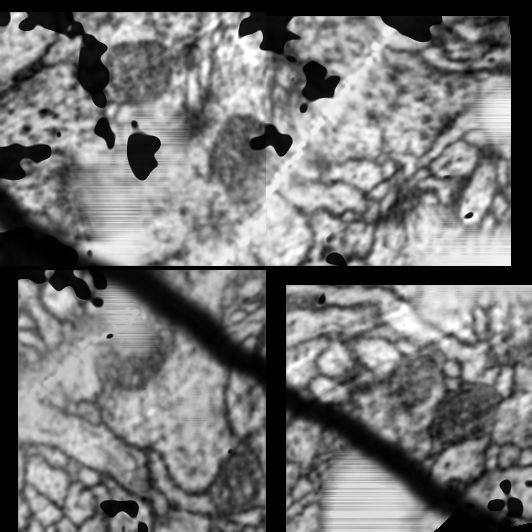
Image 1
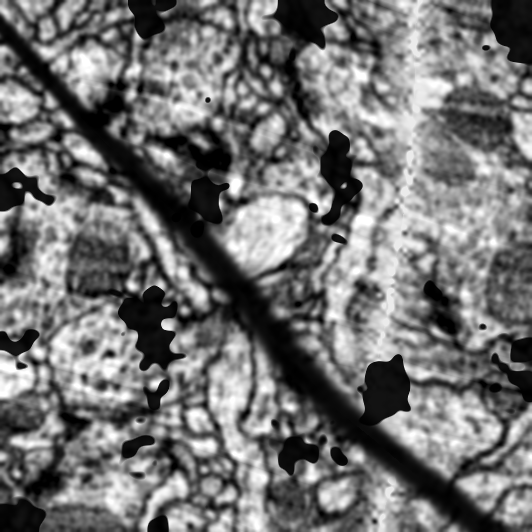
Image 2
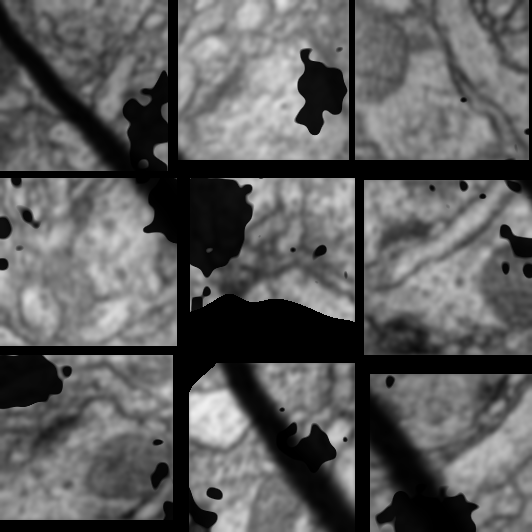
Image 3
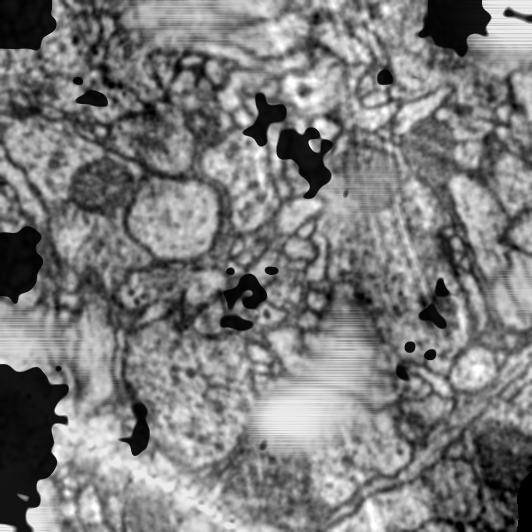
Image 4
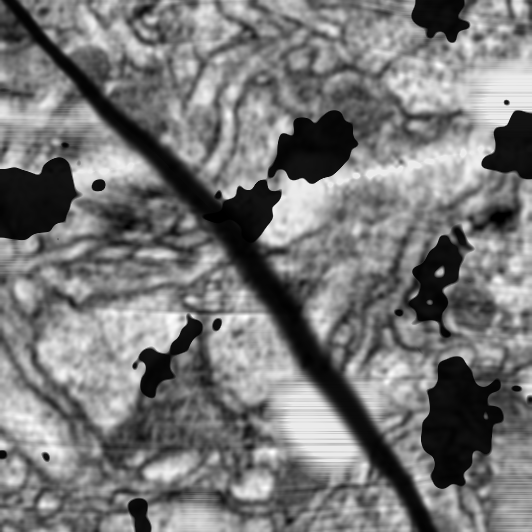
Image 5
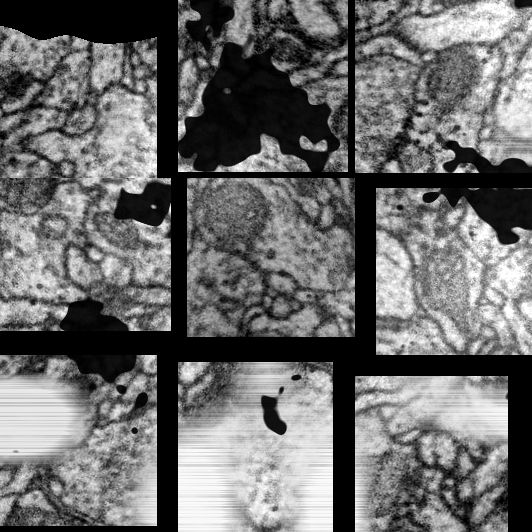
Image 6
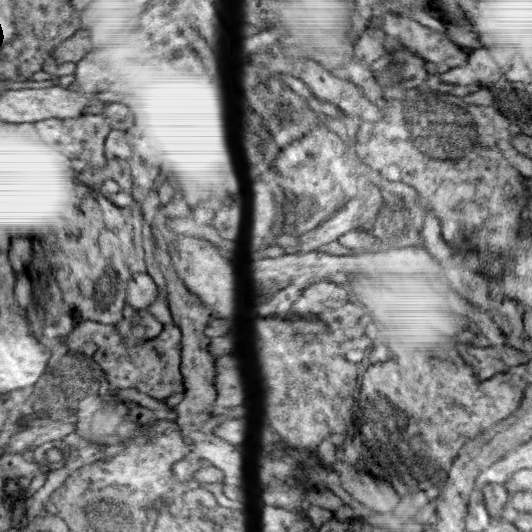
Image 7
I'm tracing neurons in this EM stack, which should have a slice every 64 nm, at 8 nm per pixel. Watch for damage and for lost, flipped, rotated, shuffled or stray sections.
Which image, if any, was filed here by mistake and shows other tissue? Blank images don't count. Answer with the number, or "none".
none

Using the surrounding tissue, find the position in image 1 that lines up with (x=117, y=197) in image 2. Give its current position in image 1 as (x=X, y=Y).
(x=191, y=68)

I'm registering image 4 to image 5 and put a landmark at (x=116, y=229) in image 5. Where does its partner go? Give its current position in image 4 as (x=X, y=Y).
(x=369, y=327)

